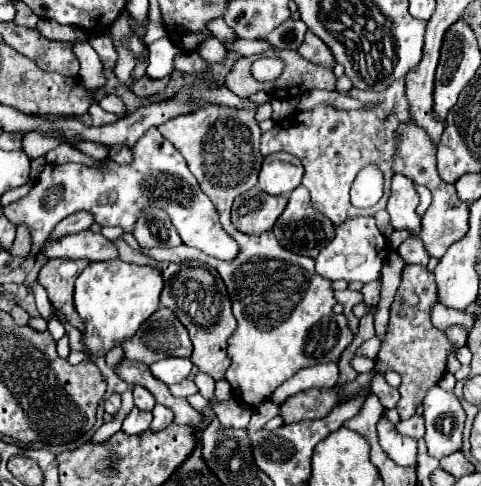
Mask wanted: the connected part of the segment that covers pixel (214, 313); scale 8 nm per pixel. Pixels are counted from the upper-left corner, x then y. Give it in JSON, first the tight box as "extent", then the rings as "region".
{"extent":[161,261,237,381],"region":[[[183,261],[183,263],[161,263],[163,273],[163,293],[161,305],[175,311],[177,319],[189,331],[193,341],[193,355],[191,361],[199,367],[199,371],[213,377],[213,381],[223,379],[231,359],[227,357],[227,341],[233,335],[237,321],[231,311],[231,299],[227,295],[223,279],[217,275],[213,267],[201,261]]]}

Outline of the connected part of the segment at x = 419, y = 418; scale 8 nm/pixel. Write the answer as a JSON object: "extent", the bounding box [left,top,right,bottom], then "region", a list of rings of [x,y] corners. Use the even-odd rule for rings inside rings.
{"extent":[397,415,425,439],"region":[[[413,415],[411,419],[407,421],[399,421],[397,423],[397,429],[407,435],[407,437],[413,437],[413,439],[421,439],[425,435],[425,425],[423,425],[423,415]]]}

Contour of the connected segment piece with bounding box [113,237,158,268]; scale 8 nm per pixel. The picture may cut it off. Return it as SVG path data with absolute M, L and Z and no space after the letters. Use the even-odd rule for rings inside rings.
M123 237L115 239L113 243L115 243L117 249L119 249L119 259L123 259L123 261L127 261L127 263L137 263L137 265L149 265L158 268L157 261L153 261L153 259L141 255L137 249L131 249L131 247L123 241Z

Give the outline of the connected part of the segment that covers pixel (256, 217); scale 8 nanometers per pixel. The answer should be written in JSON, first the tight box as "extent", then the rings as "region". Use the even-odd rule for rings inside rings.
{"extent":[231,187,287,235],"region":[[[253,187],[251,191],[235,199],[231,211],[231,223],[241,233],[261,235],[263,231],[273,229],[275,221],[285,211],[285,207],[287,207],[285,197],[273,197],[261,191],[259,187]]]}

